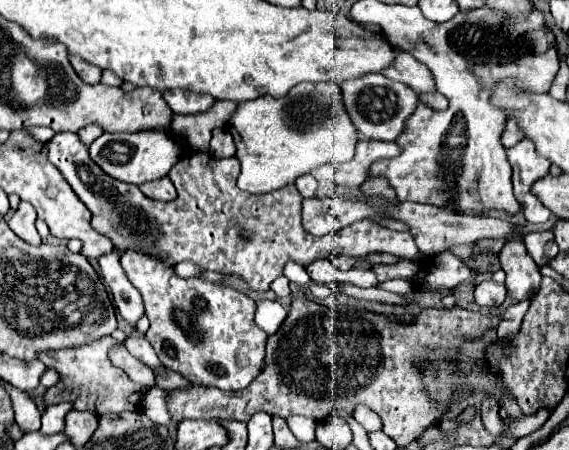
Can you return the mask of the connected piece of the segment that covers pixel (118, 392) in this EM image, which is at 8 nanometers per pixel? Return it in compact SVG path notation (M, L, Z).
M105 336L101 340L95 340L91 344L83 344L79 348L59 348L55 352L39 352L39 360L61 374L61 380L57 386L47 390L43 396L45 404L59 404L59 402L73 402L77 410L89 410L99 414L105 412L125 412L125 410L141 410L141 400L145 396L145 388L131 382L129 376L113 366L107 358L107 350L119 344L111 336Z

